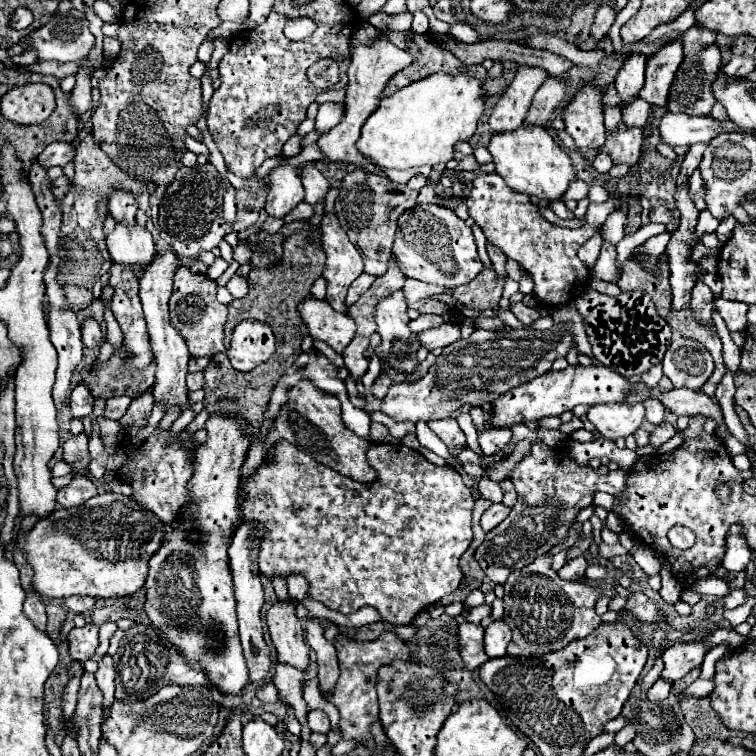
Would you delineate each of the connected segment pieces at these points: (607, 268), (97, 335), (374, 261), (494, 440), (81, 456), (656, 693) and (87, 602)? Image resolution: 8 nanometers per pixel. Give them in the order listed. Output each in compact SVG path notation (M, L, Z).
M602 242L602 250L600 250L600 256L596 260L596 266L592 268L592 276L598 280L616 282L618 272L620 272L620 264L616 260L616 248L608 242Z
M88 316L84 322L82 322L82 342L86 348L98 348L104 340L104 334L102 334L102 328L100 324Z
M360 168L350 172L342 180L334 210L340 220L340 226L344 228L344 232L348 234L348 238L364 258L364 272L372 276L380 276L386 272L388 260L392 258L396 220L404 210L414 208L418 204L416 196L418 192L410 190L406 184L396 184L388 178L370 174Z
M482 428L478 432L480 448L484 454L494 454L506 446L506 442L512 438L510 428Z
M86 432L82 434L72 434L64 444L64 462L72 466L72 476L88 472L90 466L90 452L88 452L88 436Z
M658 678L652 688L648 690L648 702L660 702L660 700L666 700L670 696L670 682L666 682L664 678Z
M74 596L74 598L66 600L66 606L76 614L88 614L94 608L94 602L96 600L90 596Z

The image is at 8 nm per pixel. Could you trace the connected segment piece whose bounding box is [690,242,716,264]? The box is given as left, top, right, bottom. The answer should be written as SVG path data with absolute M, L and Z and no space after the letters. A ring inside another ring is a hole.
M694 242L694 244L690 246L690 258L694 260L694 264L698 264L698 262L700 262L704 256L708 256L708 254L716 254L716 250L704 246L702 242Z

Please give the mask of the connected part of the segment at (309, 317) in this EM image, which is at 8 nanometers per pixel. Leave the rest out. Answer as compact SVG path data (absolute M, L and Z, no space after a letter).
M308 296L304 304L298 308L302 320L308 326L308 332L314 340L322 340L330 344L338 354L350 344L356 332L356 324L348 314L338 314L326 300L318 300Z

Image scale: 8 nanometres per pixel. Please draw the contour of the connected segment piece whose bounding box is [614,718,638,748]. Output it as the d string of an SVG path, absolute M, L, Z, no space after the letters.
M634 718L628 726L624 726L624 728L616 734L616 740L614 740L614 742L616 742L620 748L626 746L628 742L632 742L632 738L634 738L634 734L636 734L636 724L638 724L638 720Z

